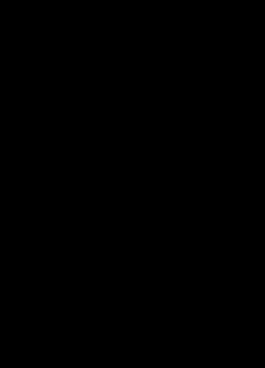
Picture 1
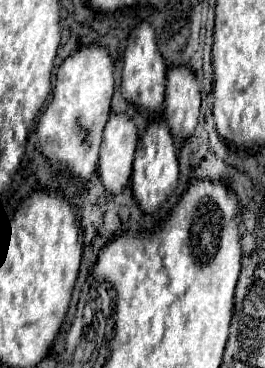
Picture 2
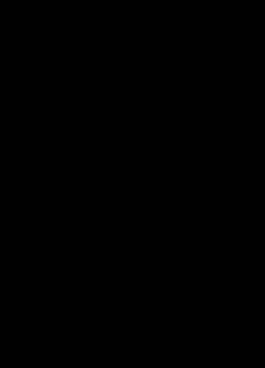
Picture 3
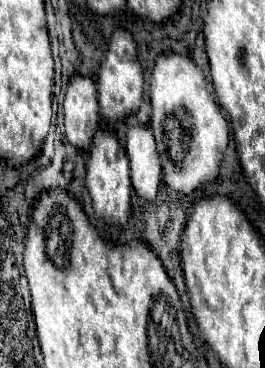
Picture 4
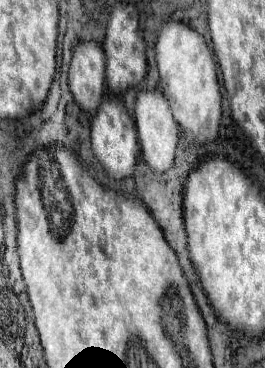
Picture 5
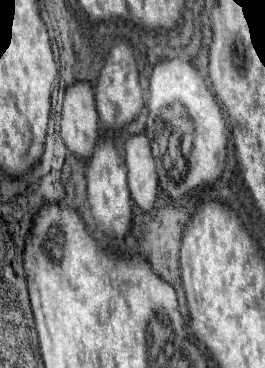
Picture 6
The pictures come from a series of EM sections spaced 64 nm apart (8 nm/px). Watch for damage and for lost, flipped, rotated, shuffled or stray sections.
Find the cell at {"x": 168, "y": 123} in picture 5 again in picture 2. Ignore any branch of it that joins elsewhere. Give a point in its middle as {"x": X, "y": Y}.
{"x": 118, "y": 143}

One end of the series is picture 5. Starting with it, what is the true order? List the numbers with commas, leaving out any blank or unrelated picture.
5, 2, 4, 6

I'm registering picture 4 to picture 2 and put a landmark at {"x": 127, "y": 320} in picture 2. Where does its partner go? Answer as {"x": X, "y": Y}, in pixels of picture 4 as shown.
{"x": 137, "y": 320}

